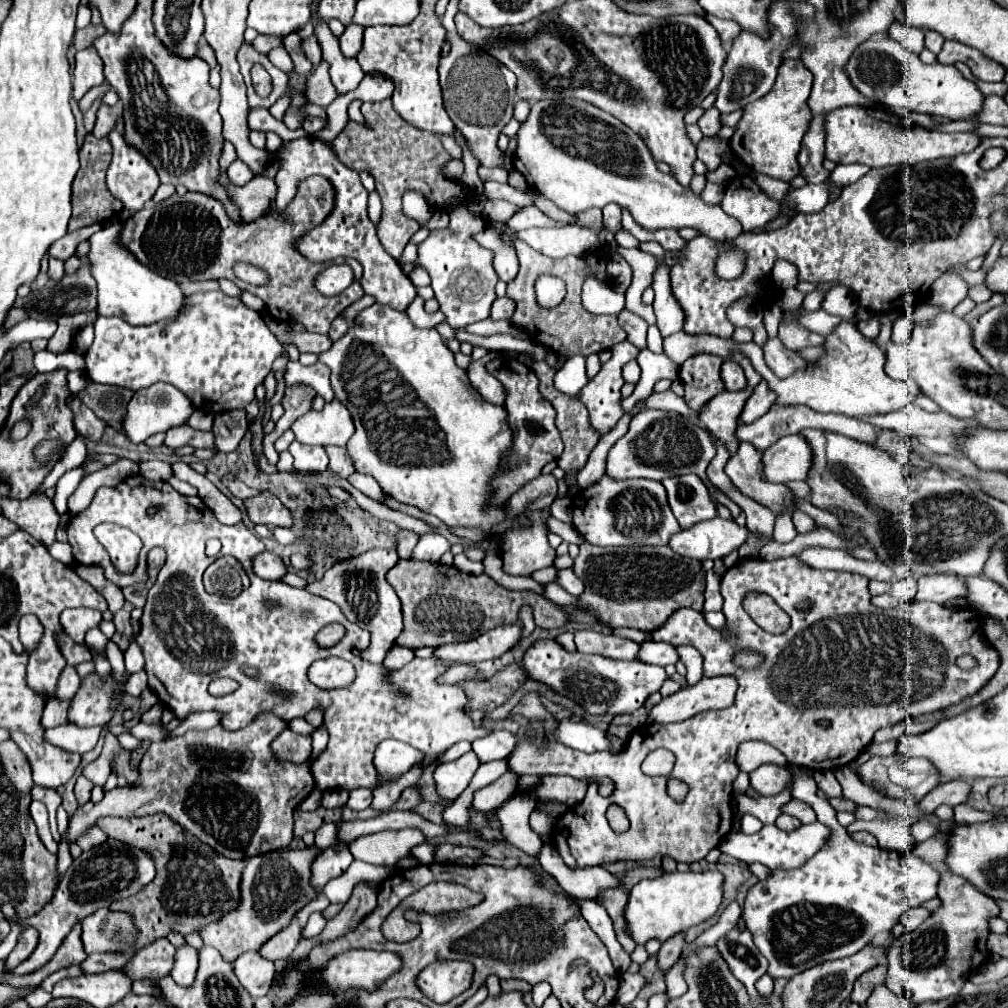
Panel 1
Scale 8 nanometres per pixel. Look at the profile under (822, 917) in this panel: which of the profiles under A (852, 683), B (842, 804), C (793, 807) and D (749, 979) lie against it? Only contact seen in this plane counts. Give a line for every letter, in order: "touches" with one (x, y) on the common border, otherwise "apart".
A: touches (803, 767)
B: touches (831, 805)
C: touches (808, 803)
D: touches (757, 948)

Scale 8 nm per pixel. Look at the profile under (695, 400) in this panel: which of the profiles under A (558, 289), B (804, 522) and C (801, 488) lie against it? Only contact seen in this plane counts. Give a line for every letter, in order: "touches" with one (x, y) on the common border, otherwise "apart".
A: apart
B: apart
C: apart

